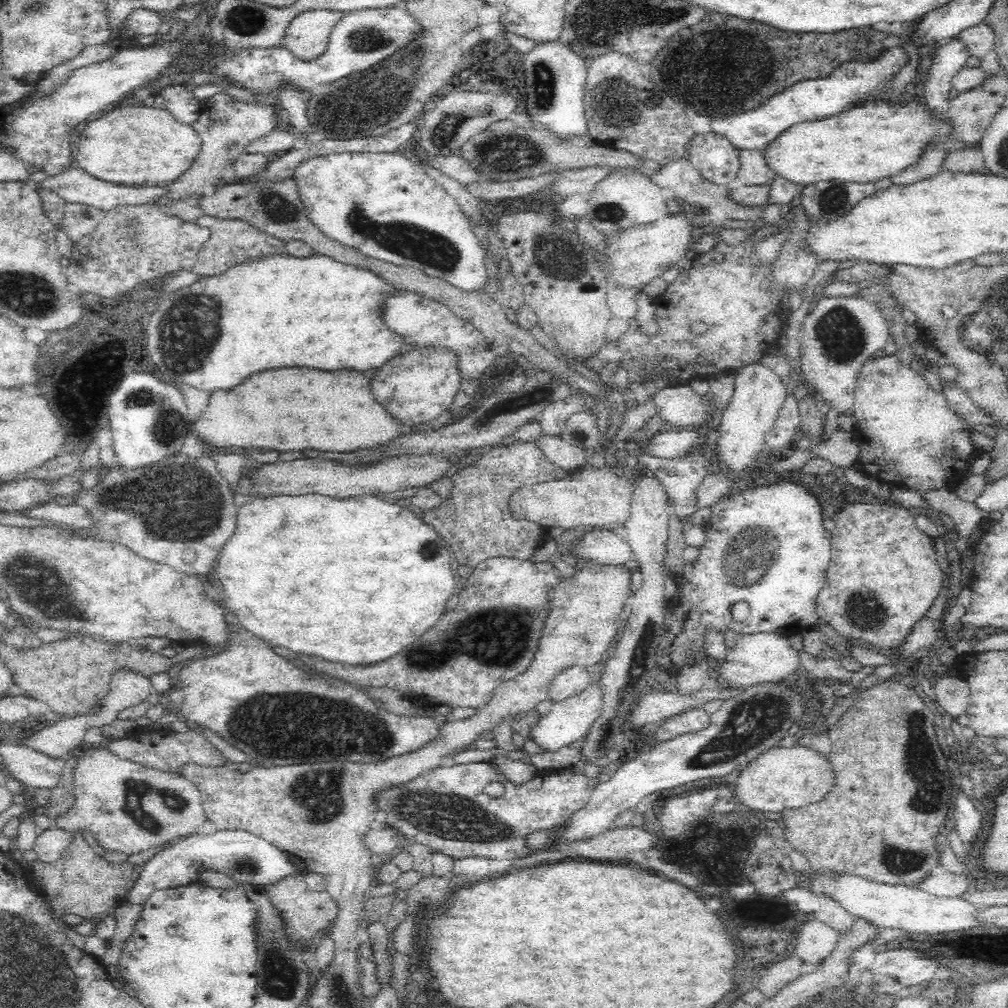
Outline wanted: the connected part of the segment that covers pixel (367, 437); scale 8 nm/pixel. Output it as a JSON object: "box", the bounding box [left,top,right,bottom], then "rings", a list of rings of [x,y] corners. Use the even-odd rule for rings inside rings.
{"box":[193,368,401,452],"rings":[[[272,368],[244,378],[232,390],[214,390],[206,408],[193,418],[193,431],[198,438],[210,442],[217,448],[276,448],[278,452],[288,450],[332,450],[332,452],[354,452],[362,444],[374,446],[388,442],[401,430],[400,422],[386,416],[380,404],[374,404],[366,392],[368,380],[360,372],[318,372],[310,368]]]}

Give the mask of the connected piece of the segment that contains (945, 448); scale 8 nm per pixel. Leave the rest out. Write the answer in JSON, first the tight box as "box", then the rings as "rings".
{"box":[852,352,983,496],"rings":[[[892,352],[876,355],[865,363],[858,375],[852,413],[858,420],[858,430],[868,438],[858,440],[860,446],[854,464],[870,478],[905,486],[908,492],[921,496],[934,490],[951,489],[960,478],[970,475],[972,464],[983,454],[971,442],[974,430],[971,423],[950,409],[944,395],[938,394],[924,379],[920,371],[900,363]]]}

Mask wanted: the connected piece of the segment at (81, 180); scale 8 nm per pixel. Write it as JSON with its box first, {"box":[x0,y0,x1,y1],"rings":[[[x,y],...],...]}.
{"box":[39,167,170,212],"rings":[[[70,167],[65,172],[58,174],[54,177],[48,177],[39,183],[39,188],[46,192],[53,192],[55,196],[60,198],[66,203],[78,203],[86,204],[88,206],[94,206],[104,212],[114,208],[118,205],[135,205],[144,203],[158,202],[160,198],[168,196],[170,194],[170,185],[154,185],[154,186],[130,186],[119,185],[113,182],[106,182],[100,180],[90,174],[87,174],[80,168]]]}

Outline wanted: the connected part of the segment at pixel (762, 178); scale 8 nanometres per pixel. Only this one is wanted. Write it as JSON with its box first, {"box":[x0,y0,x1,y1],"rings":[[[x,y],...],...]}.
{"box":[737,149,777,186],"rings":[[[758,149],[738,150],[740,159],[739,176],[737,180],[743,186],[768,186],[772,185],[777,176],[764,163],[763,156]]]}

